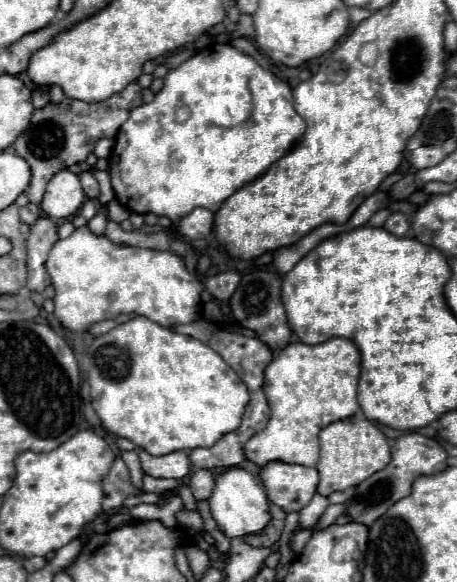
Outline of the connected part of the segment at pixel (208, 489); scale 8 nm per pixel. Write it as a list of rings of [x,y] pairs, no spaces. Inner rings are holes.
[[[198,469],[190,477],[190,489],[196,501],[206,501],[214,489],[214,477],[208,469]]]

